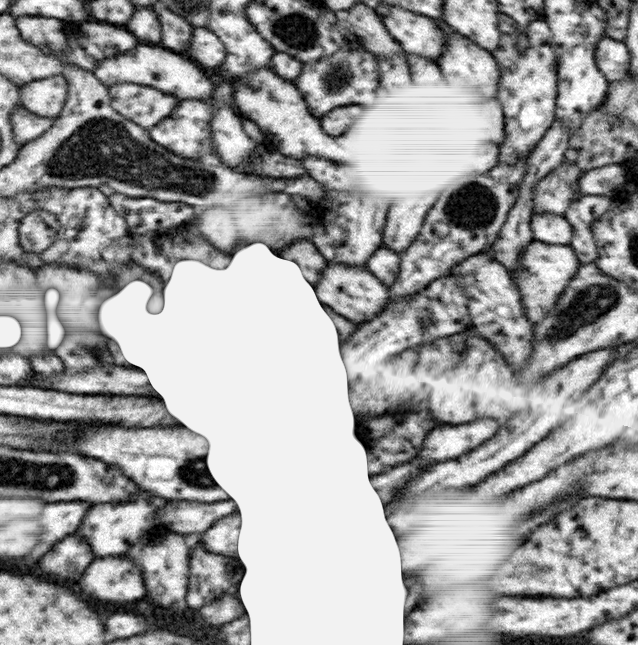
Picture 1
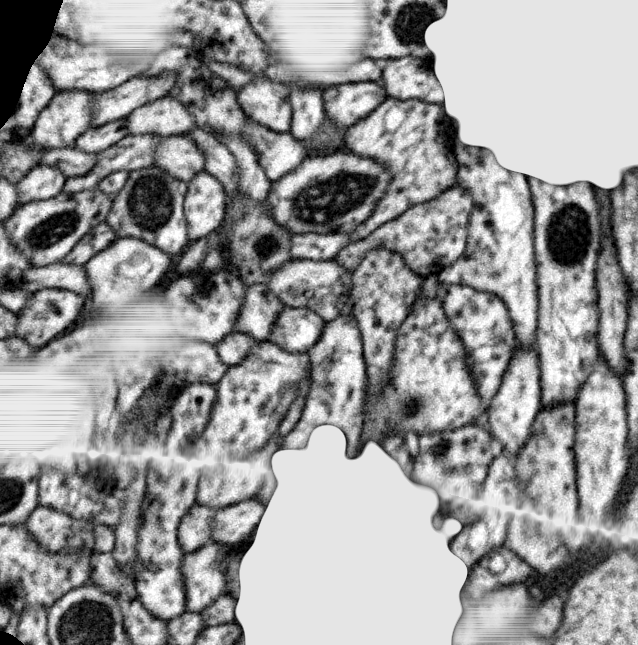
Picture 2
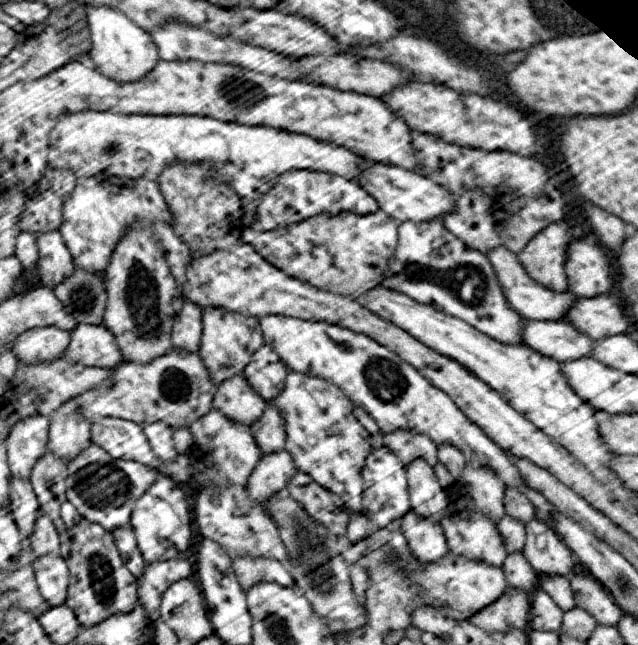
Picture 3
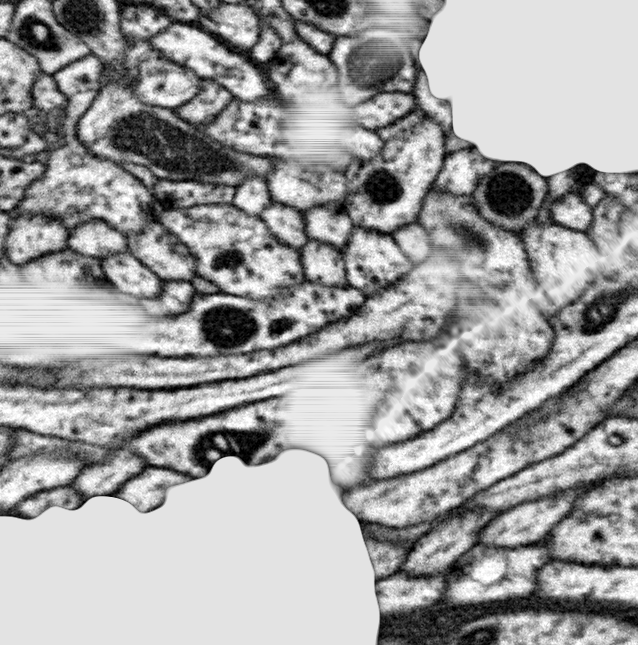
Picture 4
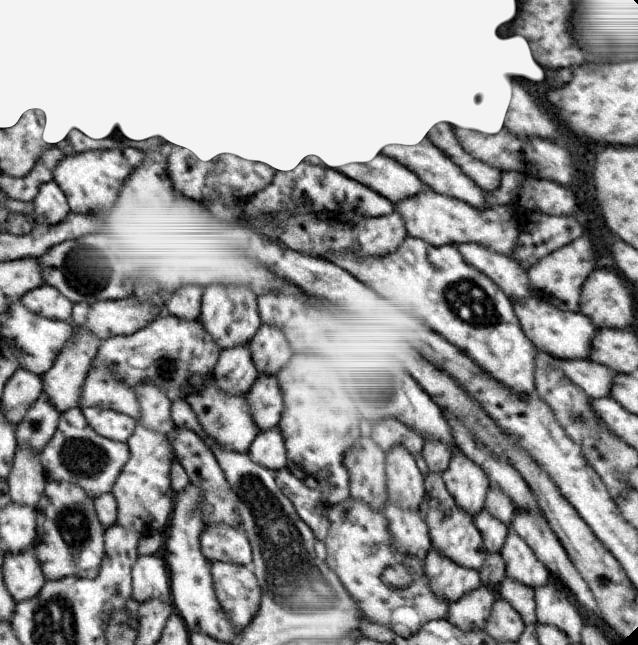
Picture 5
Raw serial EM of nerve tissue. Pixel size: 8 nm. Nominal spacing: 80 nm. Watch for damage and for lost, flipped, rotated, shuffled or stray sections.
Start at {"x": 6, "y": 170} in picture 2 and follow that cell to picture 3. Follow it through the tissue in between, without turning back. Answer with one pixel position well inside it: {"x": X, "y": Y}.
{"x": 19, "y": 588}

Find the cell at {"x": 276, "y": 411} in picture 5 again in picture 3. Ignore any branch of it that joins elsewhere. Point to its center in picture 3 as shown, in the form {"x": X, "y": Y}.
{"x": 268, "y": 432}

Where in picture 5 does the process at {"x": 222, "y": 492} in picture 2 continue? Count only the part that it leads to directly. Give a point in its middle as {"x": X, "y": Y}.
{"x": 365, "y": 461}

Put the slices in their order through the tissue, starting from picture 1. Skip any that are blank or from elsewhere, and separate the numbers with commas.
1, 5, 4, 3, 2

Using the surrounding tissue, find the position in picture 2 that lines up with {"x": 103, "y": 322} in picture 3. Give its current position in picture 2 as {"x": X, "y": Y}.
{"x": 311, "y": 160}

